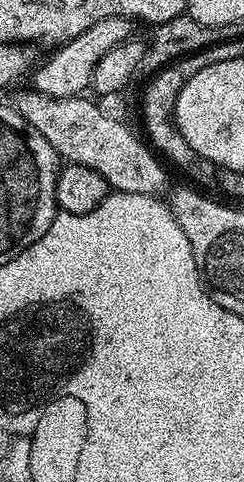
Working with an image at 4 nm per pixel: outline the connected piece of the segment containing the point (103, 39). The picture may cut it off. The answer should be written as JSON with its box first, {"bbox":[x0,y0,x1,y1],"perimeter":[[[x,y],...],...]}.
{"bbox":[34,16,133,98],"perimeter":[[[105,16],[105,20],[97,20],[97,24],[85,28],[81,36],[62,43],[54,51],[56,54],[44,66],[39,64],[34,67],[34,89],[50,98],[74,98],[82,95],[90,87],[91,77],[101,56],[105,56],[105,52],[109,52],[114,46],[119,46],[132,37],[131,26],[133,26],[132,19],[121,16]]]}

